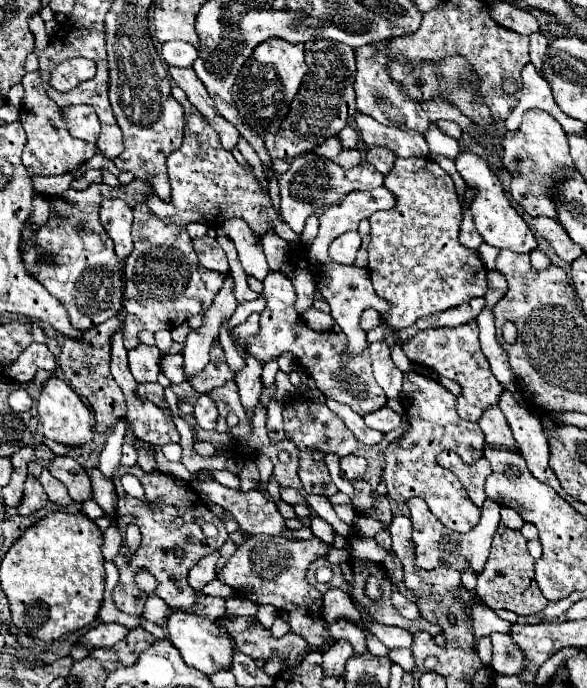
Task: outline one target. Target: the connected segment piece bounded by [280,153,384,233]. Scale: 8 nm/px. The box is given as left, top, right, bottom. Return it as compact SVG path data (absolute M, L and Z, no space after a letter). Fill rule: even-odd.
M304 153L304 155L296 157L292 161L290 169L280 177L280 213L282 213L282 219L290 225L290 229L294 229L296 233L302 233L304 221L310 215L318 213L322 207L338 203L350 191L374 189L374 187L380 187L382 183L384 183L384 175L380 175L368 163L362 163L350 171L344 171L336 163L324 159L316 153Z

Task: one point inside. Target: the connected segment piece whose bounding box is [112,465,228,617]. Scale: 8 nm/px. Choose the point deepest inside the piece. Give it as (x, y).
(167, 497)

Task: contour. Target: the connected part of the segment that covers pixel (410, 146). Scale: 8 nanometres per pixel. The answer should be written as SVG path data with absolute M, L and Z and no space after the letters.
M356 113L354 123L356 123L356 129L364 143L364 151L368 151L372 147L386 147L386 149L394 151L397 157L429 156L429 145L422 133L396 129L396 127L384 127L382 123L378 123L372 117L362 115L362 113Z

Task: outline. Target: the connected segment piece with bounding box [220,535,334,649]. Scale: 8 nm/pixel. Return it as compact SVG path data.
M250 537L236 549L228 565L220 573L220 581L240 591L244 597L258 605L274 605L276 611L286 613L284 621L290 623L290 631L306 639L308 647L332 645L334 639L328 633L328 625L322 619L322 593L308 585L306 571L314 559L324 557L328 545L312 537L308 541L288 541L284 537Z

